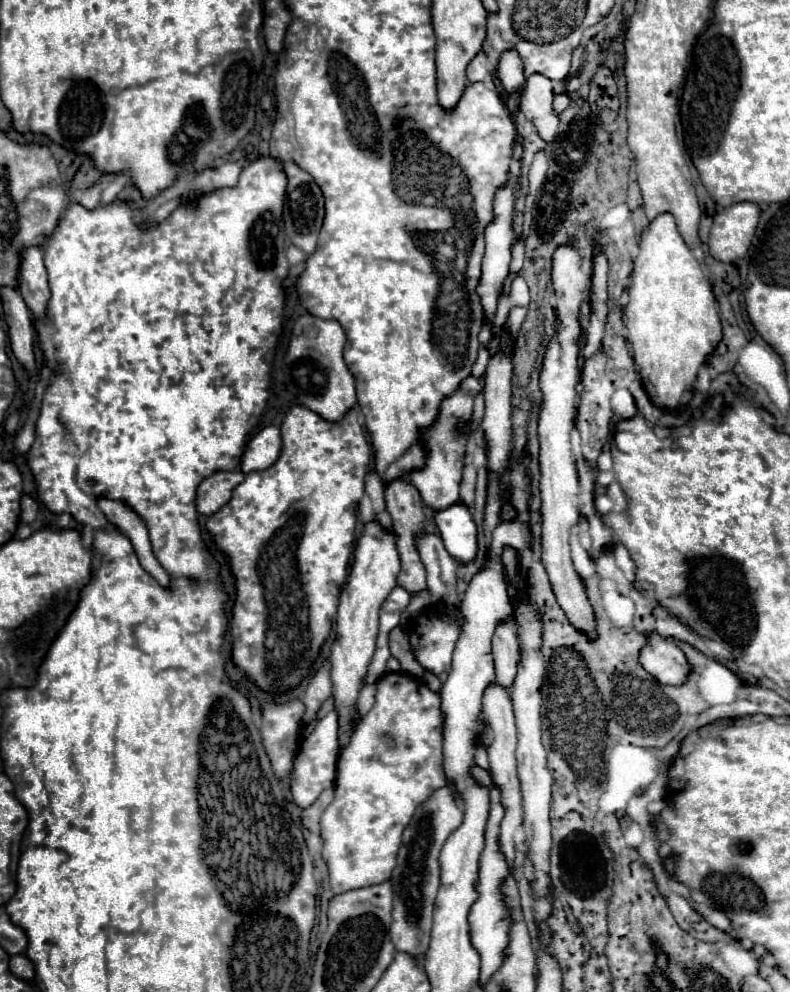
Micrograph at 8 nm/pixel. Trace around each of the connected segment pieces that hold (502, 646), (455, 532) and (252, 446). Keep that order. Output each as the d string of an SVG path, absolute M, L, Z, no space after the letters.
M516 623L500 625L492 639L494 665L496 665L496 681L510 689L514 685L514 677L518 671L518 663L522 657L522 645L516 635Z
M456 503L436 513L436 525L448 553L458 563L470 563L476 557L476 525L466 507Z
M276 425L264 427L246 445L246 451L244 451L242 463L240 463L242 473L262 471L262 469L270 467L280 455L280 445L282 445L280 429Z

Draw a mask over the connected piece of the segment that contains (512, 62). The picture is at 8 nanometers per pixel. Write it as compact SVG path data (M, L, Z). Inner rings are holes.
M506 51L502 57L500 57L500 63L498 63L498 81L502 83L504 91L506 93L512 93L516 89L524 89L524 73L522 73L524 65L522 65L522 59L516 51Z

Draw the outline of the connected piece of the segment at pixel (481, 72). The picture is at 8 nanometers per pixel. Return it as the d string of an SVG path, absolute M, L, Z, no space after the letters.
M480 51L468 65L468 81L488 81L490 79L490 67L488 67L488 57L484 51Z

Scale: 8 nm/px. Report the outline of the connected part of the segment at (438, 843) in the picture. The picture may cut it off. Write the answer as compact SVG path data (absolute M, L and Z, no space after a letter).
M448 785L442 791L436 791L426 803L422 803L420 811L414 813L414 819L406 827L402 835L402 847L398 851L398 863L392 871L392 887L394 887L394 911L392 911L392 927L390 935L398 951L410 953L416 959L422 959L428 947L430 929L432 929L432 911L434 899L440 885L440 867L438 855L448 839L448 835L462 823L464 805L456 797L454 789Z

